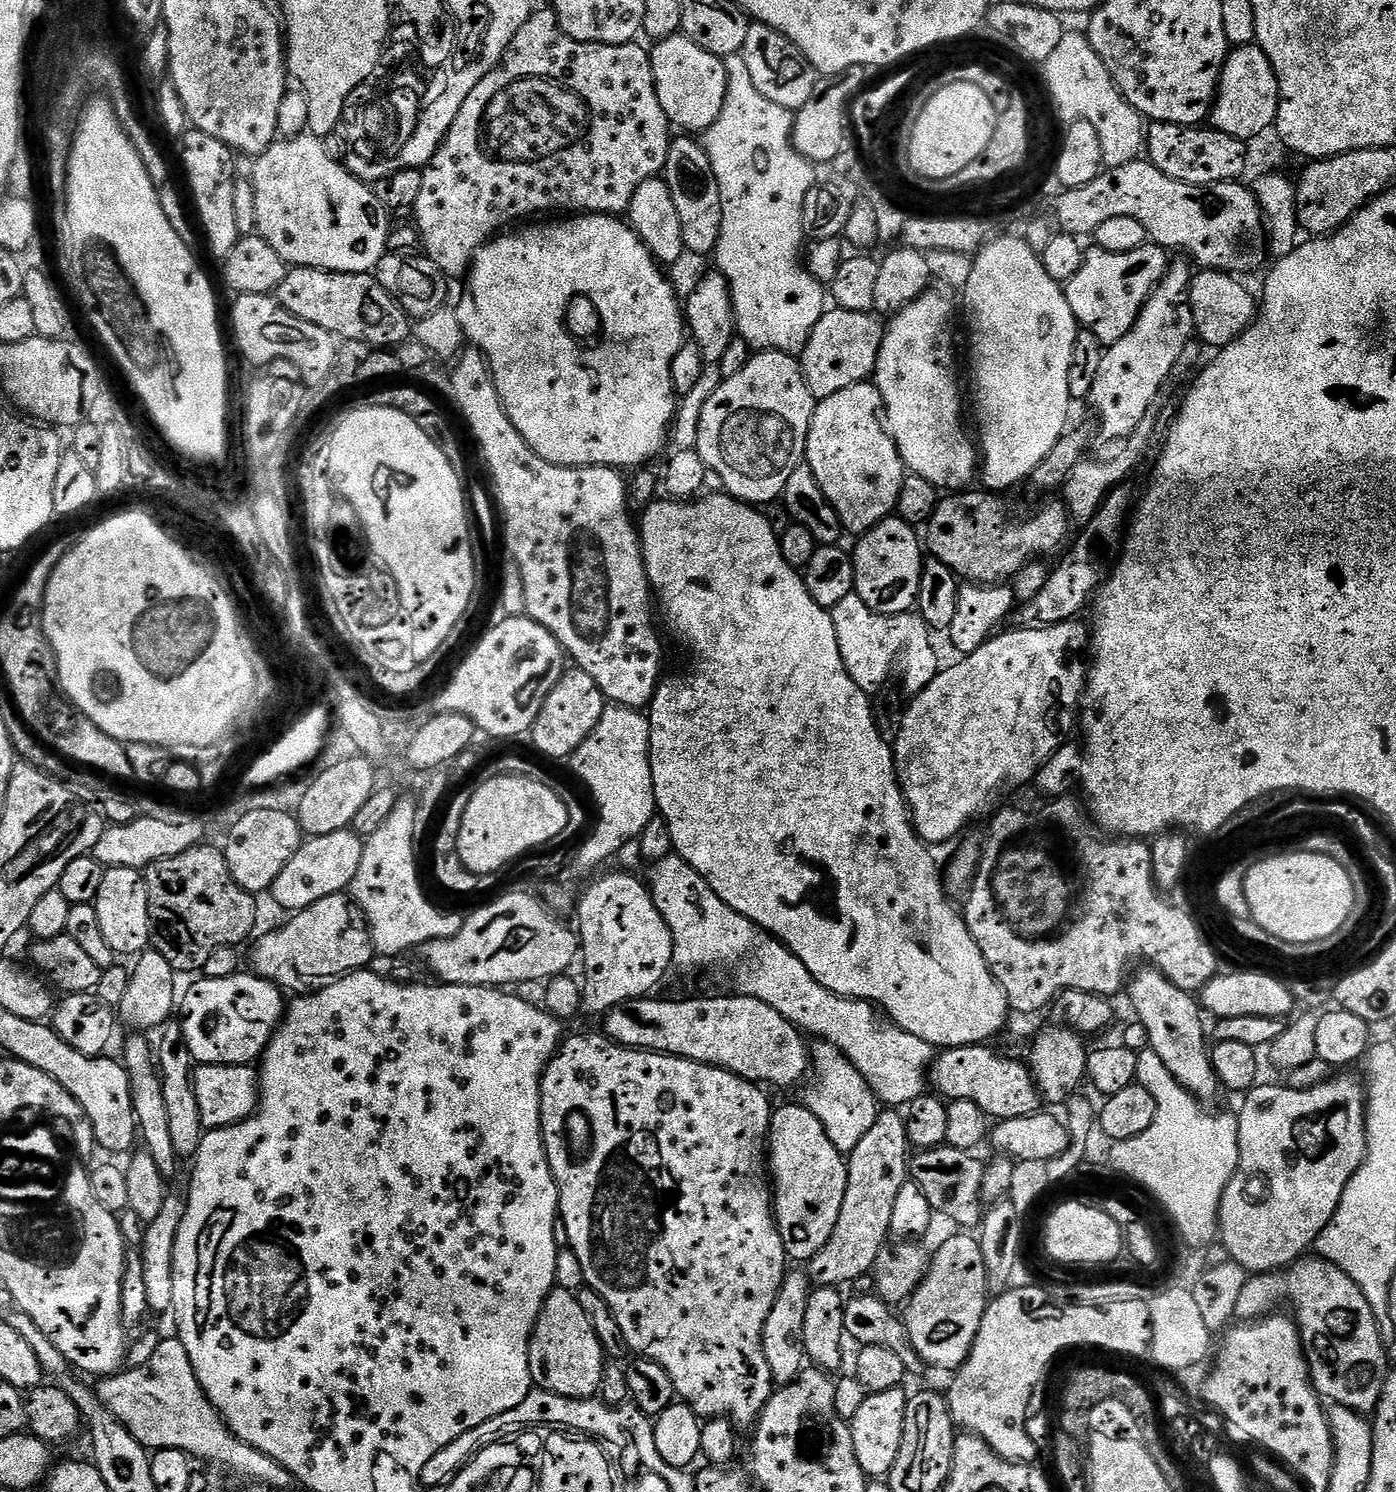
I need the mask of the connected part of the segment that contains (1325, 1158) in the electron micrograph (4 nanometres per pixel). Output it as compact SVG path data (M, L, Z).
M1348 1074L1337 1075L1340 1076L1338 1078L1331 1077L1316 1087L1304 1089L1290 1088L1286 1084L1281 1084L1281 1086L1258 1084L1245 1095L1244 1099L1246 1100L1237 1117L1239 1122L1239 1166L1223 1192L1223 1200L1220 1203L1218 1236L1226 1250L1229 1251L1231 1261L1240 1264L1249 1274L1263 1274L1286 1268L1301 1259L1307 1253L1304 1251L1309 1251L1313 1247L1319 1234L1331 1222L1350 1178L1360 1169L1360 1164L1363 1162L1366 1153L1368 1153L1366 1090L1361 1081L1359 1083L1356 1079L1344 1075Z

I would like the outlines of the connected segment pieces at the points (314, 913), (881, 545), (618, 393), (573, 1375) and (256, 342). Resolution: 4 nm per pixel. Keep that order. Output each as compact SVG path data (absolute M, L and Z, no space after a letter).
M339 892L330 894L330 898L322 898L322 902L314 902L306 910L295 913L281 928L268 932L252 948L251 971L264 980L274 982L285 993L308 994L313 990L324 988L333 980L341 980L351 972L367 969L372 956L377 955L377 950L372 944L372 931L368 928L368 920L364 911L356 905L351 895Z
M889 518L881 524L875 524L869 532L863 533L857 539L860 541L857 542L856 548L854 547L852 552L854 574L856 575L855 595L860 596L862 602L866 602L866 606L870 606L870 610L887 616L902 616L911 613L917 607L916 599L920 593L920 579L926 556L922 551L921 537L919 540L916 532L917 529L904 520Z
M576 214L557 220L560 220L557 224L540 224L537 228L524 228L521 232L509 231L489 240L476 253L466 273L468 285L464 288L464 297L458 303L456 313L471 347L480 349L488 357L488 367L492 369L496 389L510 422L514 422L518 434L526 438L539 456L546 458L546 462L567 468L589 468L591 464L603 464L605 468L636 470L647 465L644 464L647 460L654 459L663 450L664 439L669 439L676 419L678 397L672 381L672 363L678 350L682 350L686 343L685 309L681 297L676 297L671 282L664 277L665 269L636 237L631 224L614 216L599 214Z
M559 1286L552 1289L540 1312L536 1329L532 1332L530 1342L530 1374L532 1383L539 1391L562 1394L575 1400L590 1400L599 1393L603 1384L606 1367L606 1353L598 1334L594 1334L594 1326L590 1326L590 1318L586 1310L582 1310L582 1302L575 1291L568 1291Z
M237 295L235 299L232 332L236 335L236 344L240 347L241 354L250 363L271 366L277 360L288 360L296 365L301 377L309 385L323 385L324 379L336 366L337 337L322 330L322 326L314 326L314 322L302 322L302 318L294 318L294 314L285 310L271 295Z

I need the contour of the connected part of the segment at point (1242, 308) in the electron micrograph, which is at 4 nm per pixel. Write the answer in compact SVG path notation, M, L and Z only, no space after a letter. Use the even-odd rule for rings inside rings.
M1201 269L1192 277L1191 304L1196 336L1211 349L1222 349L1237 340L1258 315L1257 299L1237 280L1231 273L1212 269Z

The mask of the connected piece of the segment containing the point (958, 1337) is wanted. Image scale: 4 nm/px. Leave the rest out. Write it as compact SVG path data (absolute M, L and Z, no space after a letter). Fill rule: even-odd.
M975 1235L952 1236L930 1260L924 1280L907 1301L906 1323L914 1350L925 1365L955 1370L970 1354L980 1329L984 1310L990 1303L986 1262Z

